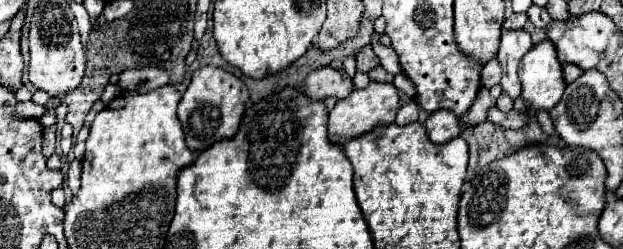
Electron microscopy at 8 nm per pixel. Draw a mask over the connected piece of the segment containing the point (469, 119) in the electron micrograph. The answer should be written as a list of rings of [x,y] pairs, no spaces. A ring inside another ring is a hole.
[[[482,87],[479,90],[473,105],[462,118],[462,128],[475,126],[486,121],[487,112],[489,111],[489,108],[493,106],[495,106],[495,101],[490,97],[489,90]]]

